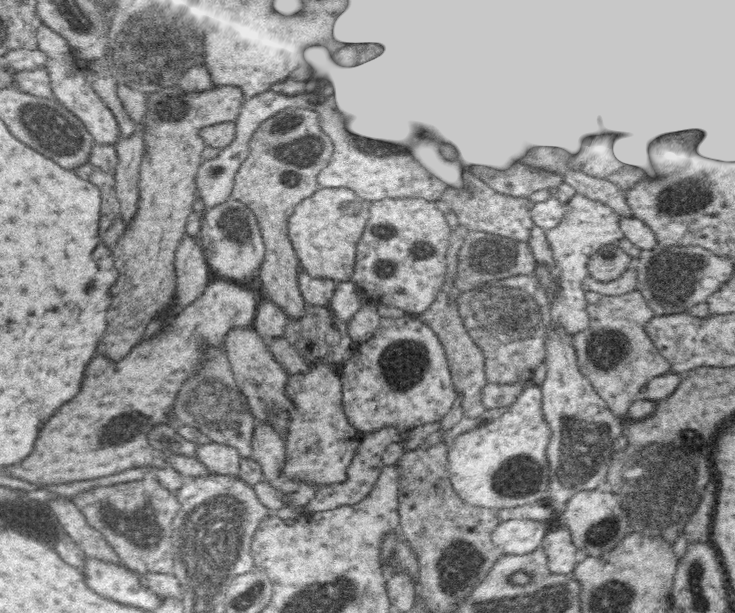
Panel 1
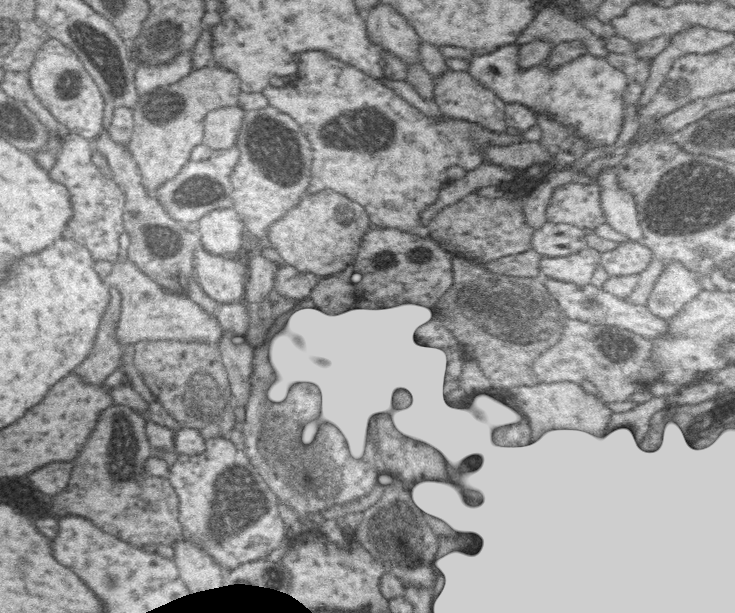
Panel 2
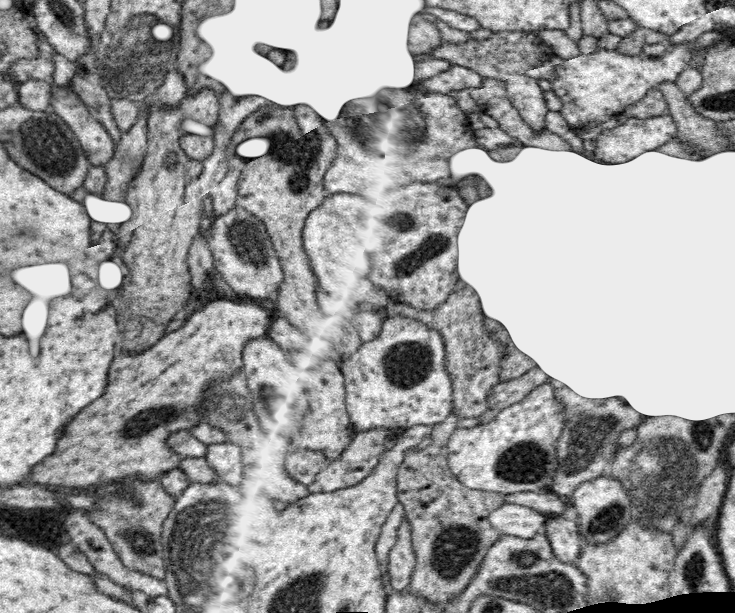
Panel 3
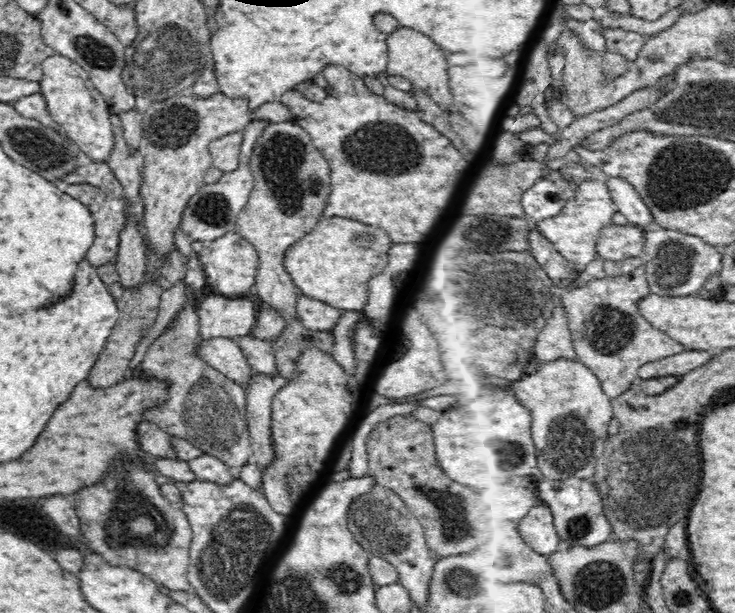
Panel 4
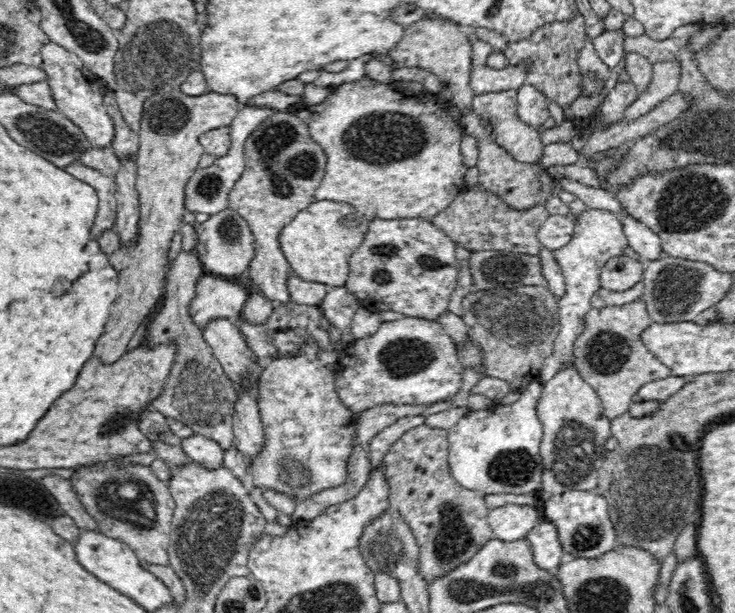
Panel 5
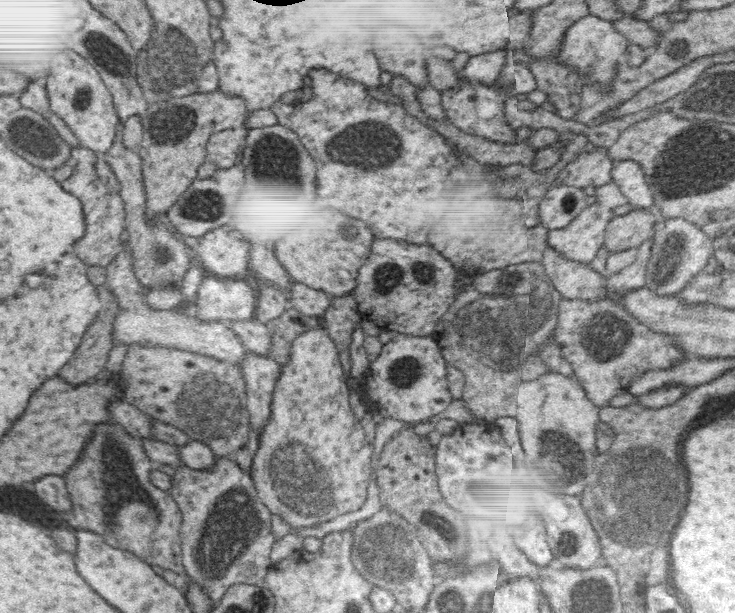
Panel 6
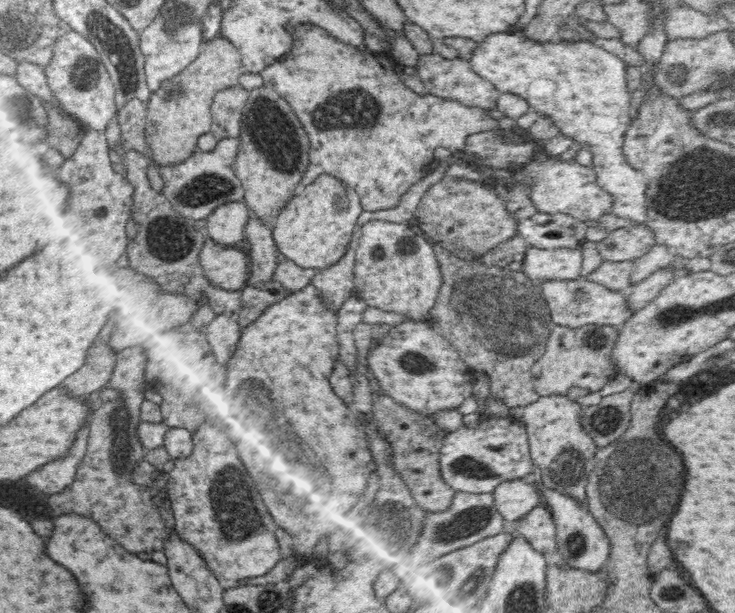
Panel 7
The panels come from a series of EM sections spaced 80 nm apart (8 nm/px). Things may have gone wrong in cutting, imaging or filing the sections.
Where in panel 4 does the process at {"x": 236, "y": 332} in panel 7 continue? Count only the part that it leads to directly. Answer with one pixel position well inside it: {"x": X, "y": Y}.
{"x": 260, "y": 390}

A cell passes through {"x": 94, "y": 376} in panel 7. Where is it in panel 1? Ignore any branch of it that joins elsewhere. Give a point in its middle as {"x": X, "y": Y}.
{"x": 146, "y": 255}

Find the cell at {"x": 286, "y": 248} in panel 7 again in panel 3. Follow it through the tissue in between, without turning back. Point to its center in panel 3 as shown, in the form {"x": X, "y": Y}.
{"x": 344, "y": 242}

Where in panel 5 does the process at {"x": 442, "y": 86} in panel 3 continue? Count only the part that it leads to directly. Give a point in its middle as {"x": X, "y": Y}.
{"x": 483, "y": 80}

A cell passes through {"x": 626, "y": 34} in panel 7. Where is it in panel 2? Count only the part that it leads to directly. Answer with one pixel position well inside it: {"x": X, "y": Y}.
{"x": 642, "y": 24}

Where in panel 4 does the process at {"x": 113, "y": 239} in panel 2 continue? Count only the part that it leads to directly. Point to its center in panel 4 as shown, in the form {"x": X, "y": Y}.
{"x": 110, "y": 217}

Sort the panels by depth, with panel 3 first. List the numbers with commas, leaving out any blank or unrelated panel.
3, 1, 5, 4, 6, 2, 7

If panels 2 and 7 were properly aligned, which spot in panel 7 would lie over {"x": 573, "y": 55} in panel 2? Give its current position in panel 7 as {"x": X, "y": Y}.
{"x": 571, "y": 44}

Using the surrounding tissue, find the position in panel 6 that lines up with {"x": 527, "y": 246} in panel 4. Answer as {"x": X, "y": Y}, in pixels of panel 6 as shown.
{"x": 541, "y": 256}

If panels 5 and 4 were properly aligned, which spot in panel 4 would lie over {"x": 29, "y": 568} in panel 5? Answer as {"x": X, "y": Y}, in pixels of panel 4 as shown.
{"x": 40, "y": 607}

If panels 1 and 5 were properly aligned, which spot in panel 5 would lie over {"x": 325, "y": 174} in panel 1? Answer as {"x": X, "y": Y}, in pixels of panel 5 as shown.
{"x": 322, "y": 188}

